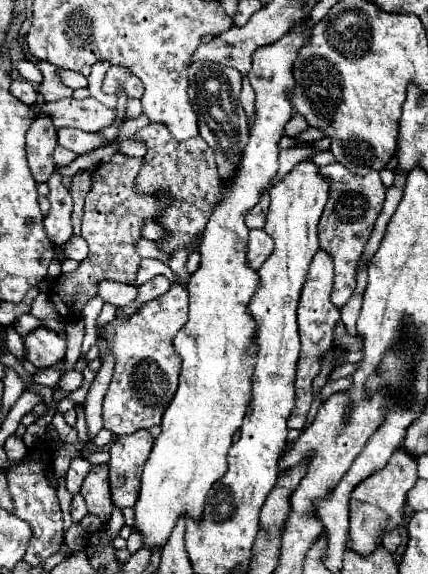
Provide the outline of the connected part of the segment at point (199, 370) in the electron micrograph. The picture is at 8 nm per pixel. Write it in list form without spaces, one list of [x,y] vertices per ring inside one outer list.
[[[307,18],[297,24],[289,34],[285,34],[279,42],[259,48],[253,54],[253,66],[247,74],[253,90],[255,90],[255,108],[257,114],[253,118],[253,124],[249,126],[249,144],[245,148],[241,170],[237,170],[237,178],[233,178],[227,186],[223,186],[223,200],[213,210],[209,224],[205,226],[203,242],[199,246],[201,252],[201,266],[195,274],[189,278],[189,322],[177,332],[173,344],[177,354],[183,358],[181,376],[179,376],[179,388],[171,404],[167,406],[161,422],[161,434],[155,438],[153,450],[143,466],[141,474],[141,490],[139,500],[135,504],[135,528],[143,536],[143,548],[147,550],[161,550],[171,530],[175,528],[175,522],[179,518],[193,518],[195,522],[203,516],[205,498],[211,486],[225,476],[227,472],[227,452],[233,442],[233,434],[239,430],[241,420],[245,416],[249,394],[251,394],[251,374],[255,366],[255,354],[257,344],[253,342],[257,336],[257,322],[249,314],[247,306],[251,296],[255,294],[255,288],[259,284],[259,274],[251,270],[245,262],[245,250],[247,250],[247,234],[249,228],[245,226],[245,214],[255,206],[259,196],[269,188],[269,182],[277,174],[279,168],[279,140],[283,136],[285,124],[293,116],[293,104],[287,98],[287,90],[293,88],[293,60],[297,50],[309,40],[309,32],[305,30]]]

